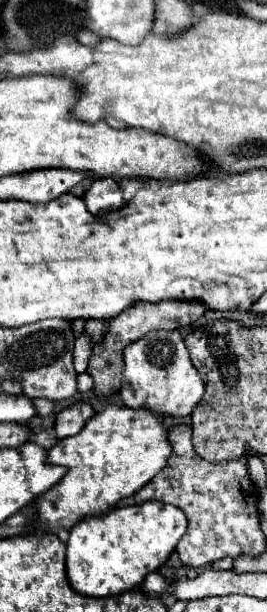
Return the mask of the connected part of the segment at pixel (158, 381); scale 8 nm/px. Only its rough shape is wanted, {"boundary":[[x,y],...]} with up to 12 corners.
{"boundary":[[178,331],[124,349],[120,399],[186,417],[204,381]]}

